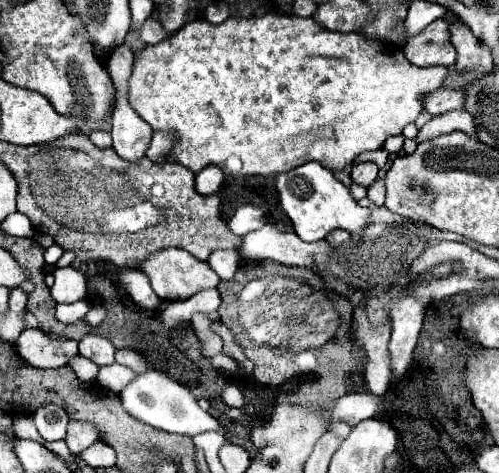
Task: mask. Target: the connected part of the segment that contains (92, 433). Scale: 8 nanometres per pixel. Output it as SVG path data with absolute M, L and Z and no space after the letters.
M70 421L68 423L68 435L66 445L74 455L80 455L86 447L96 443L100 439L100 433L94 425L88 425L84 421Z

